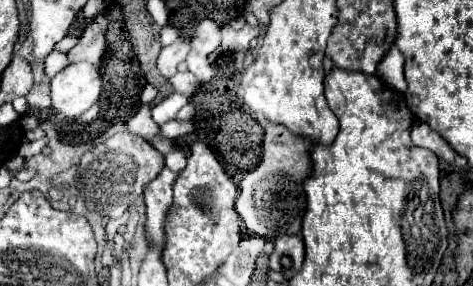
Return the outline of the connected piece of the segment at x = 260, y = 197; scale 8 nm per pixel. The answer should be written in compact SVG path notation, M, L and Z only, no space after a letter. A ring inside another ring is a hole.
M267 125L263 135L263 159L259 167L249 171L239 183L241 191L235 203L235 209L249 231L265 239L301 235L301 223L307 209L303 181L313 171L309 149L307 139L293 135L283 125Z

